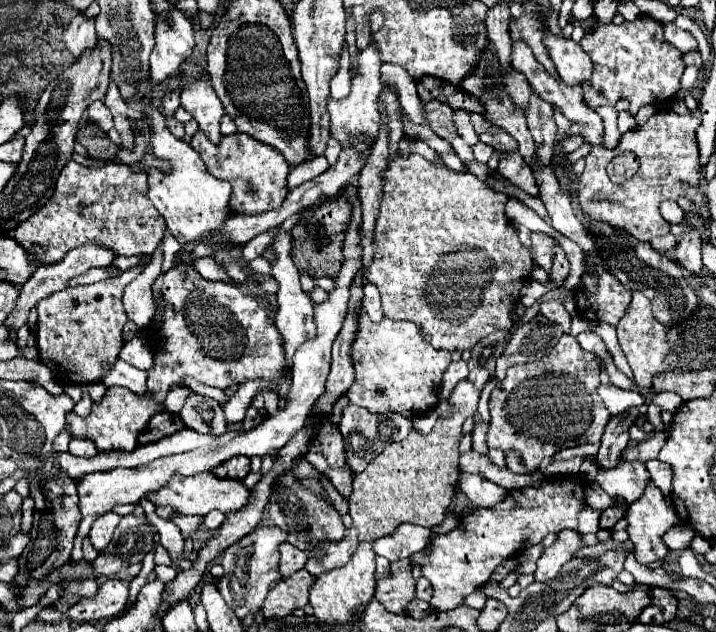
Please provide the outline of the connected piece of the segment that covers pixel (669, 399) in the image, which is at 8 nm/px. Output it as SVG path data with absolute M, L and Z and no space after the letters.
M643 393L643 395L645 395L645 399L649 399L653 405L659 406L662 411L675 413L677 407L683 403L683 399L681 399L679 395L675 395L675 393L657 393L657 395L653 395L653 393Z

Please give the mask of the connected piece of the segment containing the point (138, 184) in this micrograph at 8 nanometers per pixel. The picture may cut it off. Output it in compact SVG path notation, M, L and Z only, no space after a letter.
M69 161L57 179L51 199L35 215L31 215L31 219L25 219L23 223L19 223L19 229L13 231L13 237L25 249L31 261L39 261L41 265L55 265L63 259L63 255L67 255L67 251L87 243L115 251L117 257L139 255L139 253L151 255L157 243L163 239L165 229L167 227L163 223L163 217L147 199L145 173L135 173L131 171L131 167L123 163L105 163L101 167L85 167L75 161Z

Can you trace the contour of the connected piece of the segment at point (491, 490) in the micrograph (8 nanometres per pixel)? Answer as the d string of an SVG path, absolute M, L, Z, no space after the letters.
M461 473L459 489L467 495L467 499L475 507L495 507L497 503L501 503L507 497L503 487L487 479L481 479L479 475L473 475L473 473Z

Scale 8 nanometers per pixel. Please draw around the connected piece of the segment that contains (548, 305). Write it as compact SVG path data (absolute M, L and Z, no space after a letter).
M541 301L539 303L539 311L543 315L549 315L553 323L559 323L563 327L563 331L569 333L569 329L571 329L571 315L565 311L565 307L559 301Z

